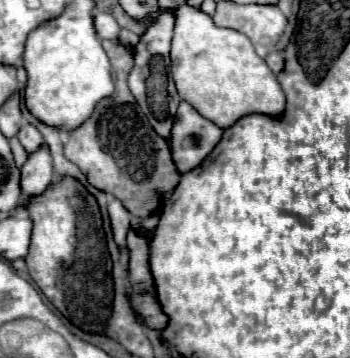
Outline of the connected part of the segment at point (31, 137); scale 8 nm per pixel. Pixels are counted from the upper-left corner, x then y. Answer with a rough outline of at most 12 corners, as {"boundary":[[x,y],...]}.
{"boundary":[[32,124],[18,132],[22,146],[34,152],[44,144],[44,138]]}

